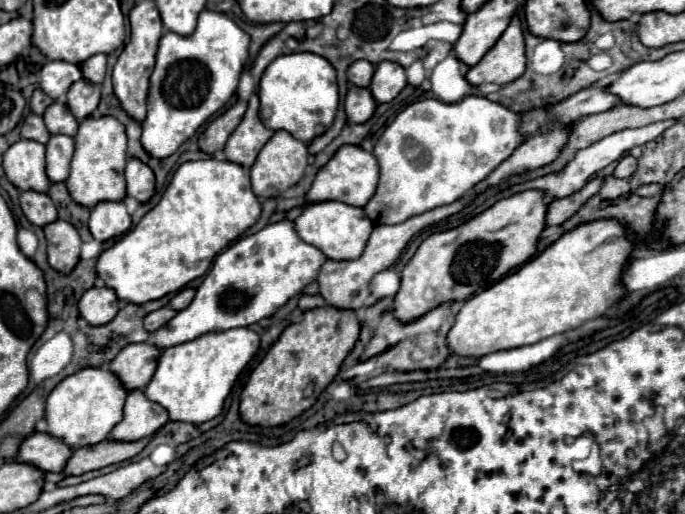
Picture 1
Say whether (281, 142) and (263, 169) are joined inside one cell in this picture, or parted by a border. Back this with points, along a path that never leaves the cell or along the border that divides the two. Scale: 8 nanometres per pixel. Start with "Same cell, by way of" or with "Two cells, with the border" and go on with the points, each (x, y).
Same cell, by way of (271, 156)

